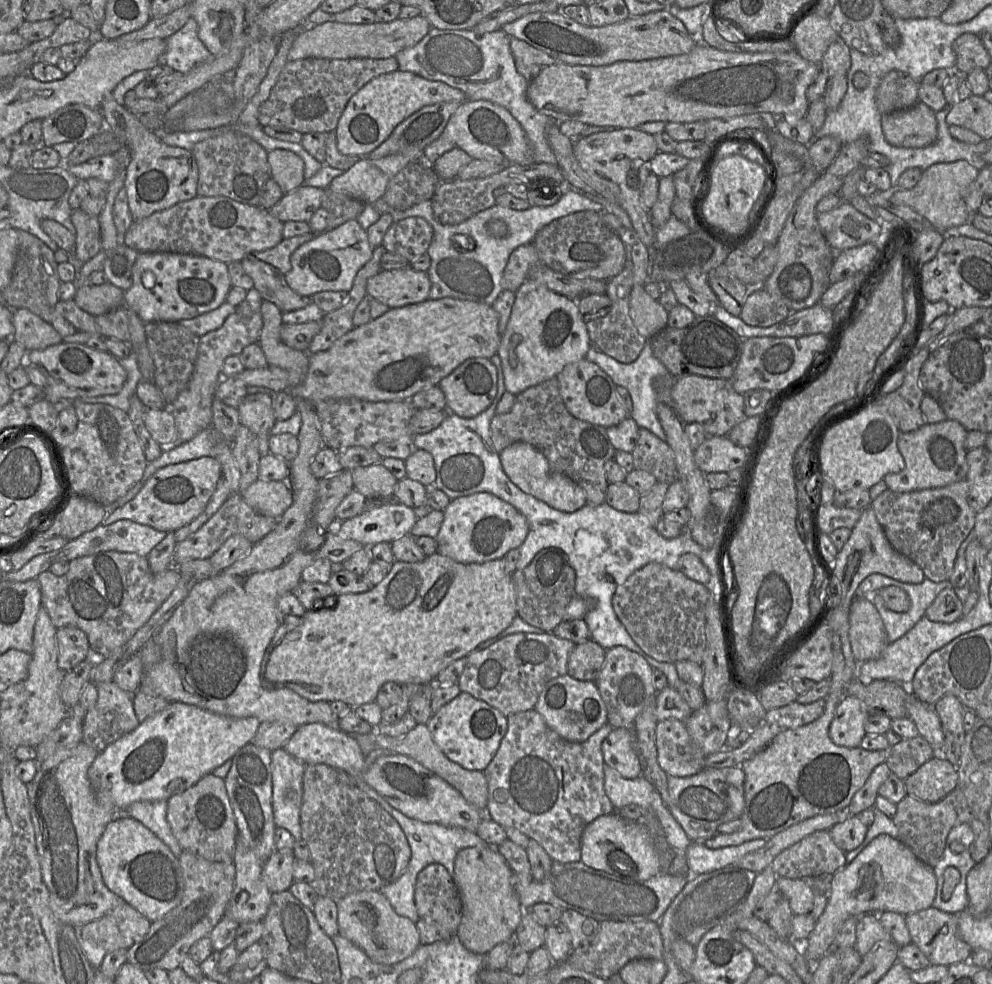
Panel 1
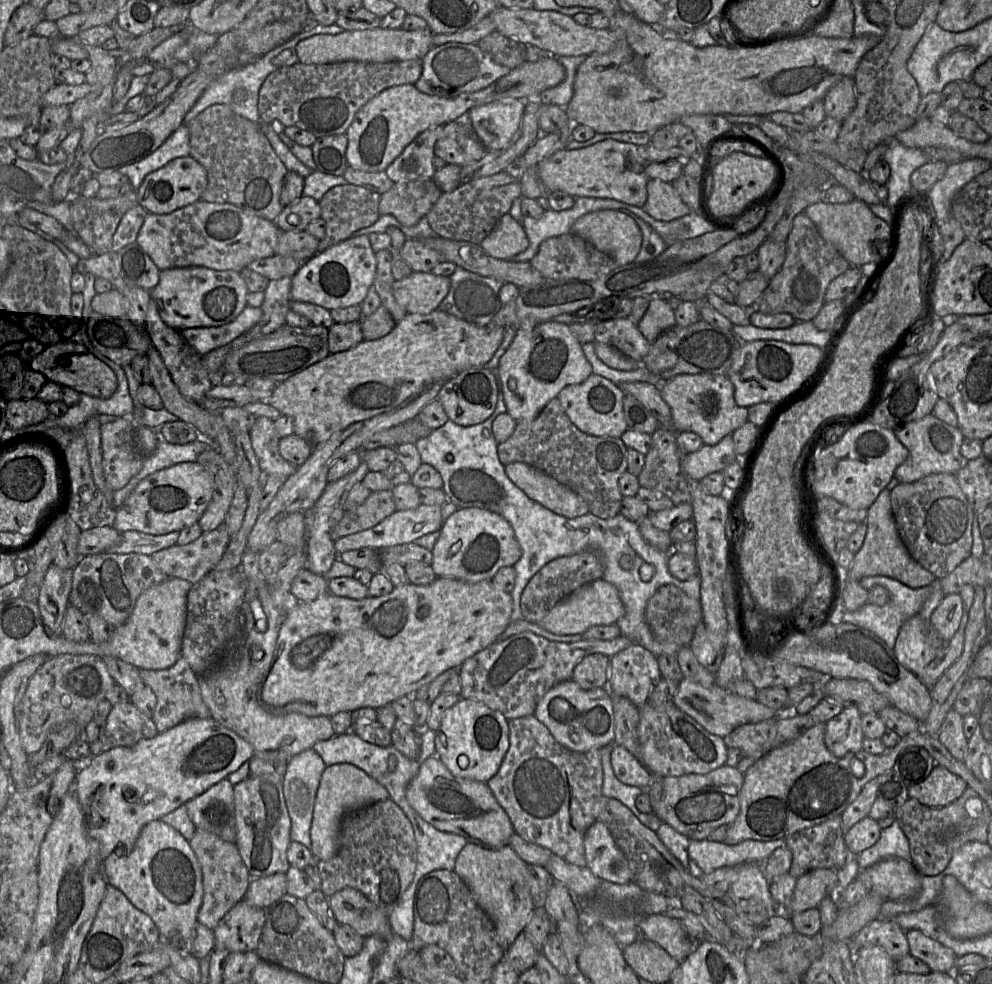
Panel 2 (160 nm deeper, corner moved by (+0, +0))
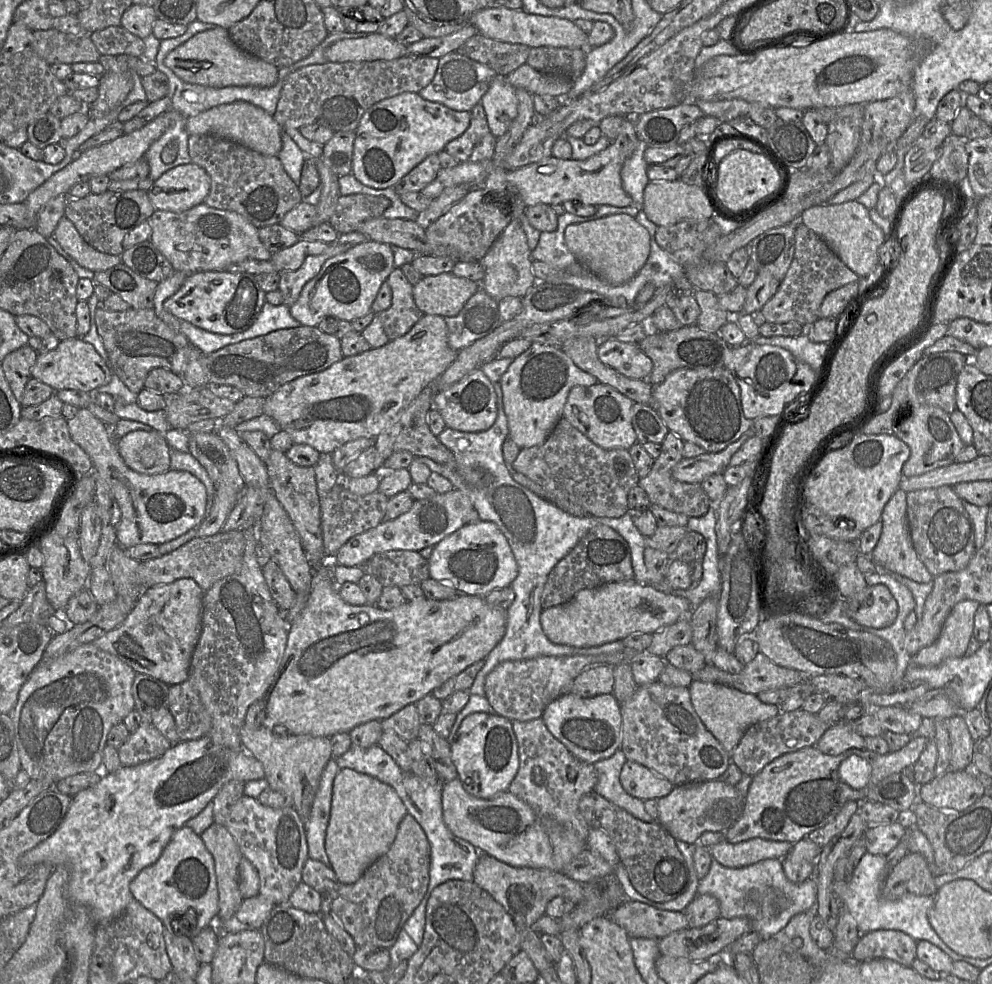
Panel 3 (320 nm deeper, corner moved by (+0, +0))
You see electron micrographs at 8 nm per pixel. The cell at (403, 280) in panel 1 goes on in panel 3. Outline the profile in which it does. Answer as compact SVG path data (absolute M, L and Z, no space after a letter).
M450 273L424 276L413 286L413 298L425 315L454 317L481 284Z

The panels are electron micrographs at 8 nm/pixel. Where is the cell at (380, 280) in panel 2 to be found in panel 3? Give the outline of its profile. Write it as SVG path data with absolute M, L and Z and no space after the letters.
M396 267L386 282L392 290L392 303L378 316L385 334L392 341L408 333L425 314L415 304L413 285L400 268Z

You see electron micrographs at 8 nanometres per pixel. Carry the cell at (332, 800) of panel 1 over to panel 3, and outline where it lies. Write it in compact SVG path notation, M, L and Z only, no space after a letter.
M407 813L399 824L390 849L378 858L353 884L340 883L337 894L355 903L363 917L359 946L390 949L397 941L405 922L420 905L430 881L431 846L417 822Z

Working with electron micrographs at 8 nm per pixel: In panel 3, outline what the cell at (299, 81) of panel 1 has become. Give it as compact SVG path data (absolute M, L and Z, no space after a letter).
M403 56L393 60L326 62L301 67L284 80L273 118L282 128L317 124L333 132L355 131L363 114L374 104L404 92L418 93L428 86L437 71L439 59Z

